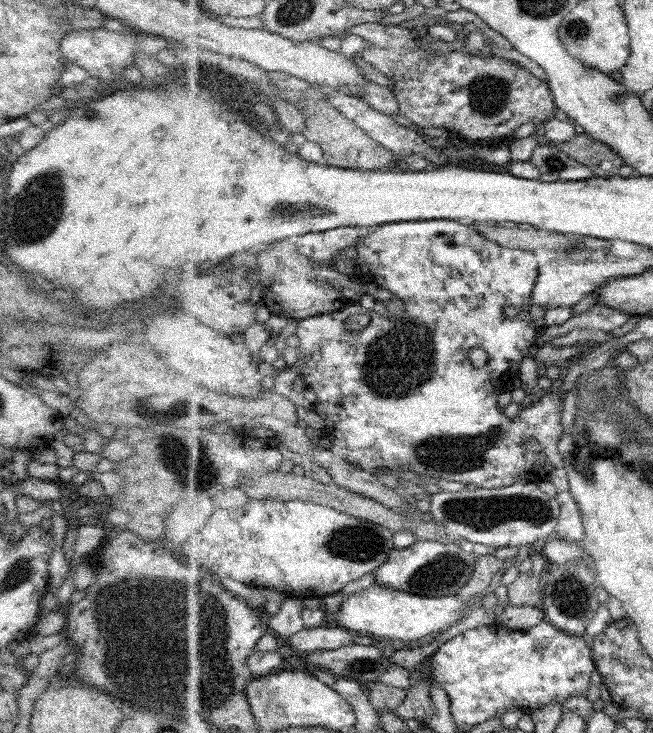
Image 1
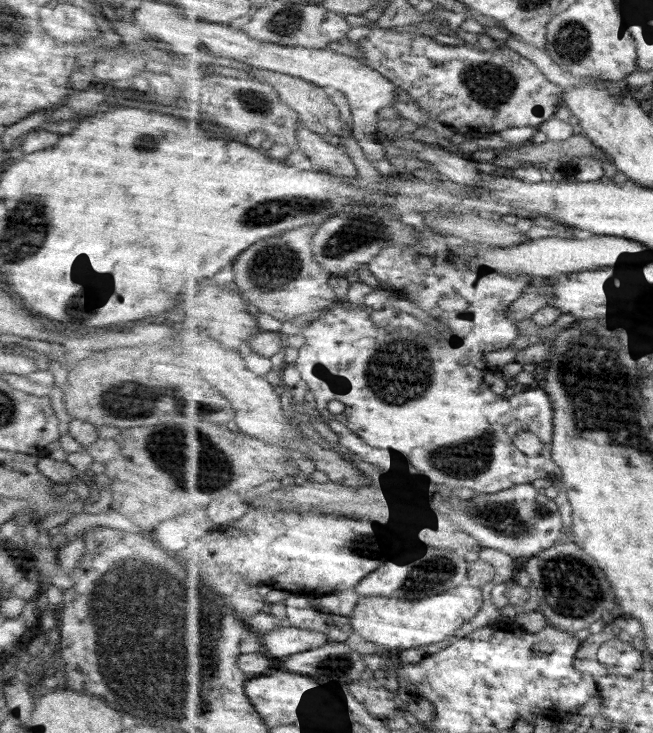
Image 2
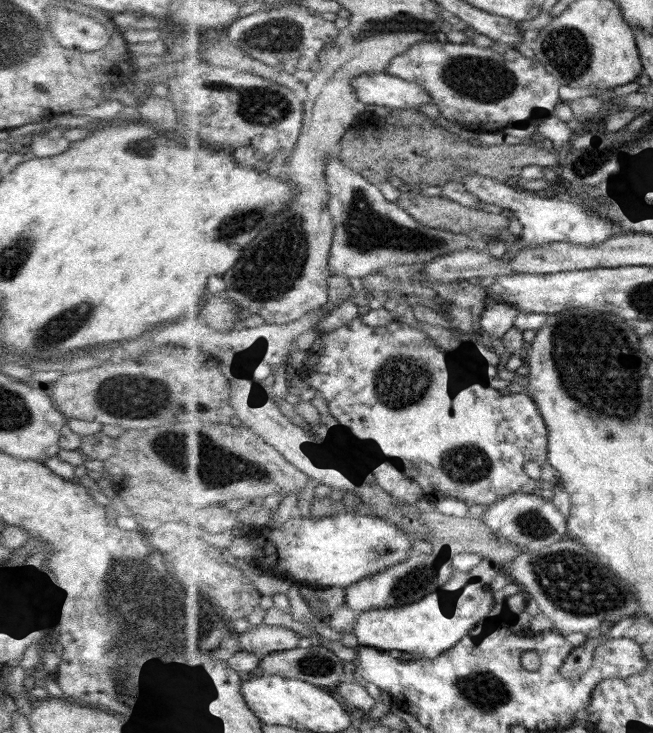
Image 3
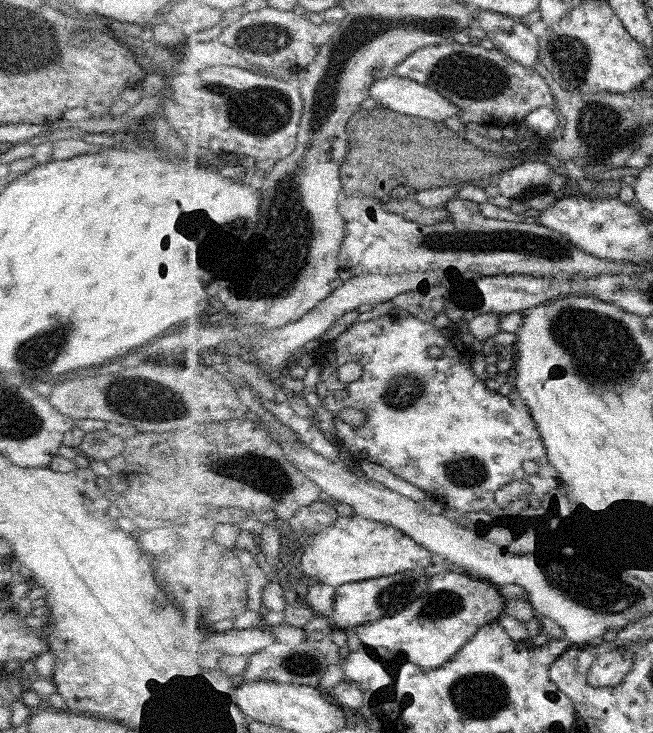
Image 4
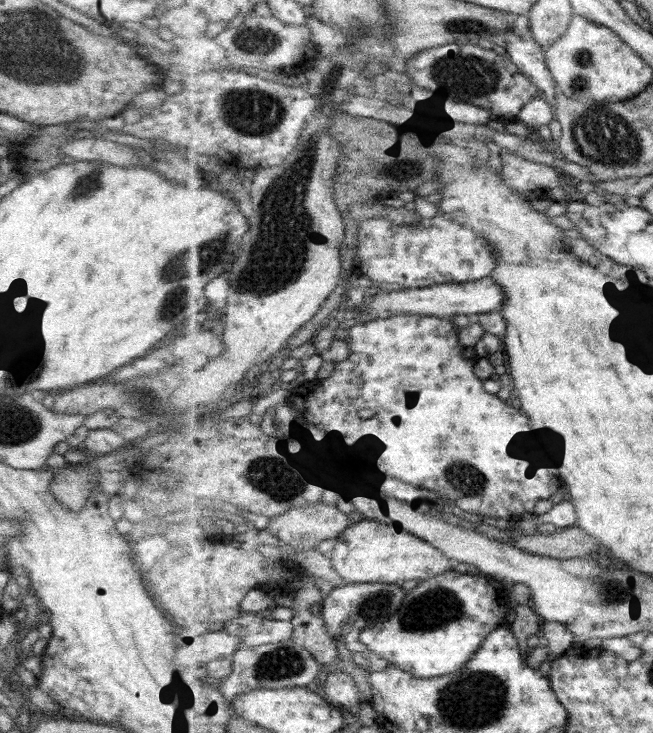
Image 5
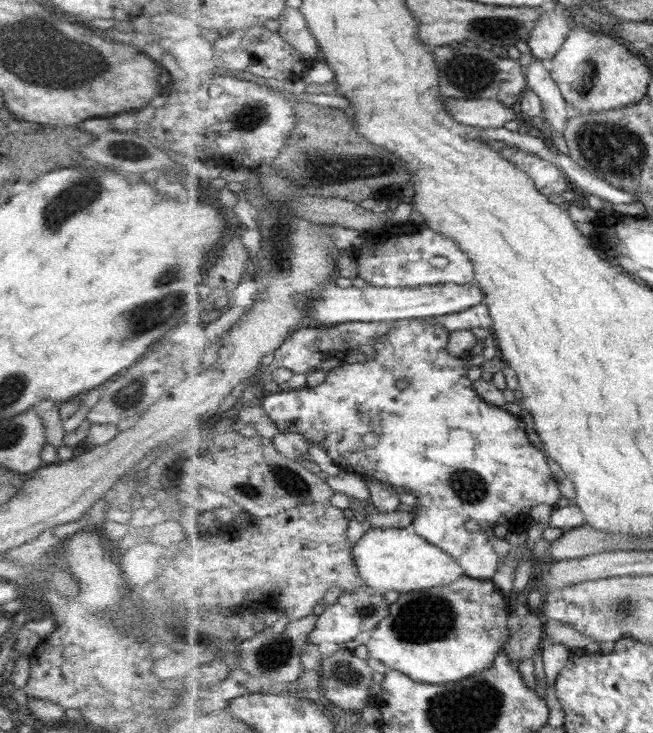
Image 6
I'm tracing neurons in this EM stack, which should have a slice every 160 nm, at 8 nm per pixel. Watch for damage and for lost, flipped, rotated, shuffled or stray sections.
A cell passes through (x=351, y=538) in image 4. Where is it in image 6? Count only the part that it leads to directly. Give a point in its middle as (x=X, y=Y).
(x=390, y=559)

